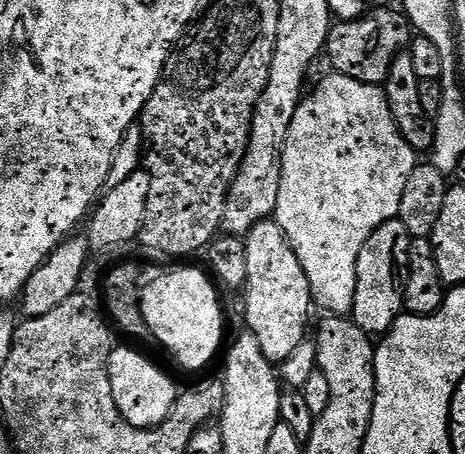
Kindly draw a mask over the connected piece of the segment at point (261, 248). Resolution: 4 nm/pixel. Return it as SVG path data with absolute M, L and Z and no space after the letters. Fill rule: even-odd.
M276 220L260 221L244 234L247 247L247 283L243 290L245 296L245 321L248 332L259 339L263 355L274 363L280 363L307 339L309 329L309 309L313 305L313 296L299 267L299 259L287 239L287 235L278 227Z

